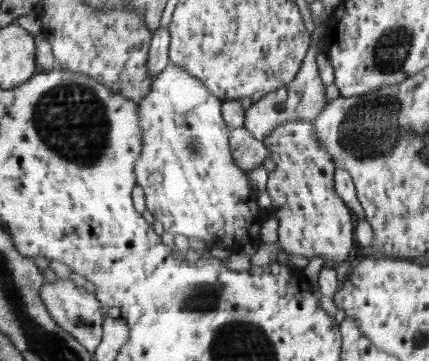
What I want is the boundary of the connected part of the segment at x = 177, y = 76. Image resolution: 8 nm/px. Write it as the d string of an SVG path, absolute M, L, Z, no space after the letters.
M170 63L158 74L152 91L139 103L144 149L136 164L137 184L145 190L146 209L162 223L167 233L183 235L206 249L217 247L238 252L247 244L257 249L264 244L261 230L271 213L255 202L249 172L237 167L230 147L231 126L224 119L222 105L221 98L182 66Z

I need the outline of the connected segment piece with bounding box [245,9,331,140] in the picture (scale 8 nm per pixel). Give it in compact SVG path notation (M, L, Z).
M325 9L321 12L320 18L322 21L311 32L313 34L312 45L310 46L308 55L305 57L304 65L295 77L295 80L275 92L266 94L265 97L256 103L252 102L250 107L245 111L245 127L253 133L255 138L264 140L274 128L289 121L314 121L330 103L330 100L327 98L327 87L323 84L323 80L321 80L319 66L317 66L317 41L323 36L322 33L325 31L328 23L326 22L328 21L327 17L330 15L331 13Z

